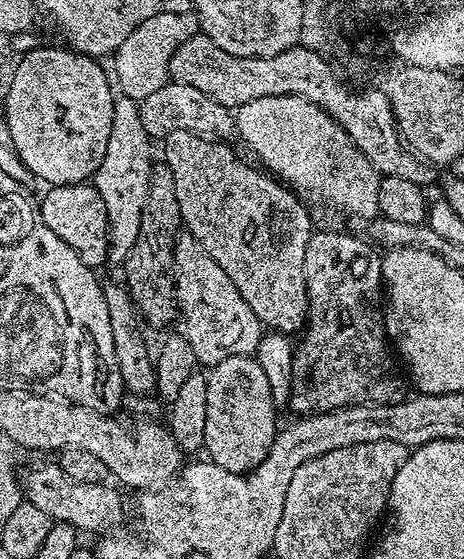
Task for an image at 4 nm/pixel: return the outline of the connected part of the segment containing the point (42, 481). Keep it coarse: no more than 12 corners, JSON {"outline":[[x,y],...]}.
{"outline":[[57,464],[20,478],[25,501],[79,532],[110,532],[122,498]]}

